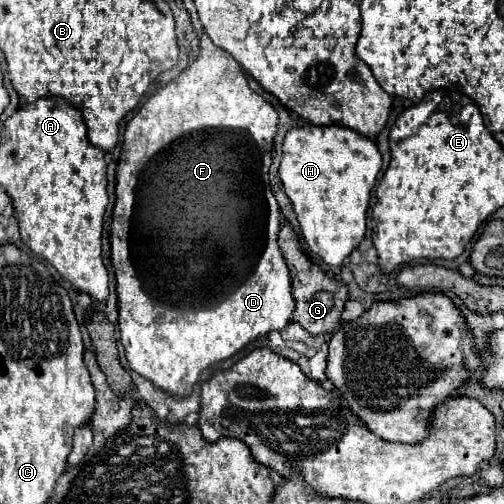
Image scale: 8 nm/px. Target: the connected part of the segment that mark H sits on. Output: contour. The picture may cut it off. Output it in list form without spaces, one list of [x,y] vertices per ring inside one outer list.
[[[305,124],[285,134],[279,178],[297,214],[303,238],[325,264],[341,266],[361,244],[367,230],[369,194],[381,170],[375,142],[351,128]]]

